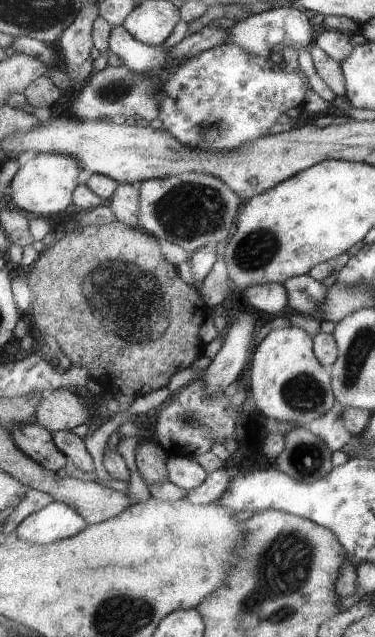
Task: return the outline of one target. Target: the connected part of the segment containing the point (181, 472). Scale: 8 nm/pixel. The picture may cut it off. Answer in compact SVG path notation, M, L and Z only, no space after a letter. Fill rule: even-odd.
M170 455L167 465L169 481L186 490L198 488L210 476L209 471L191 456Z

